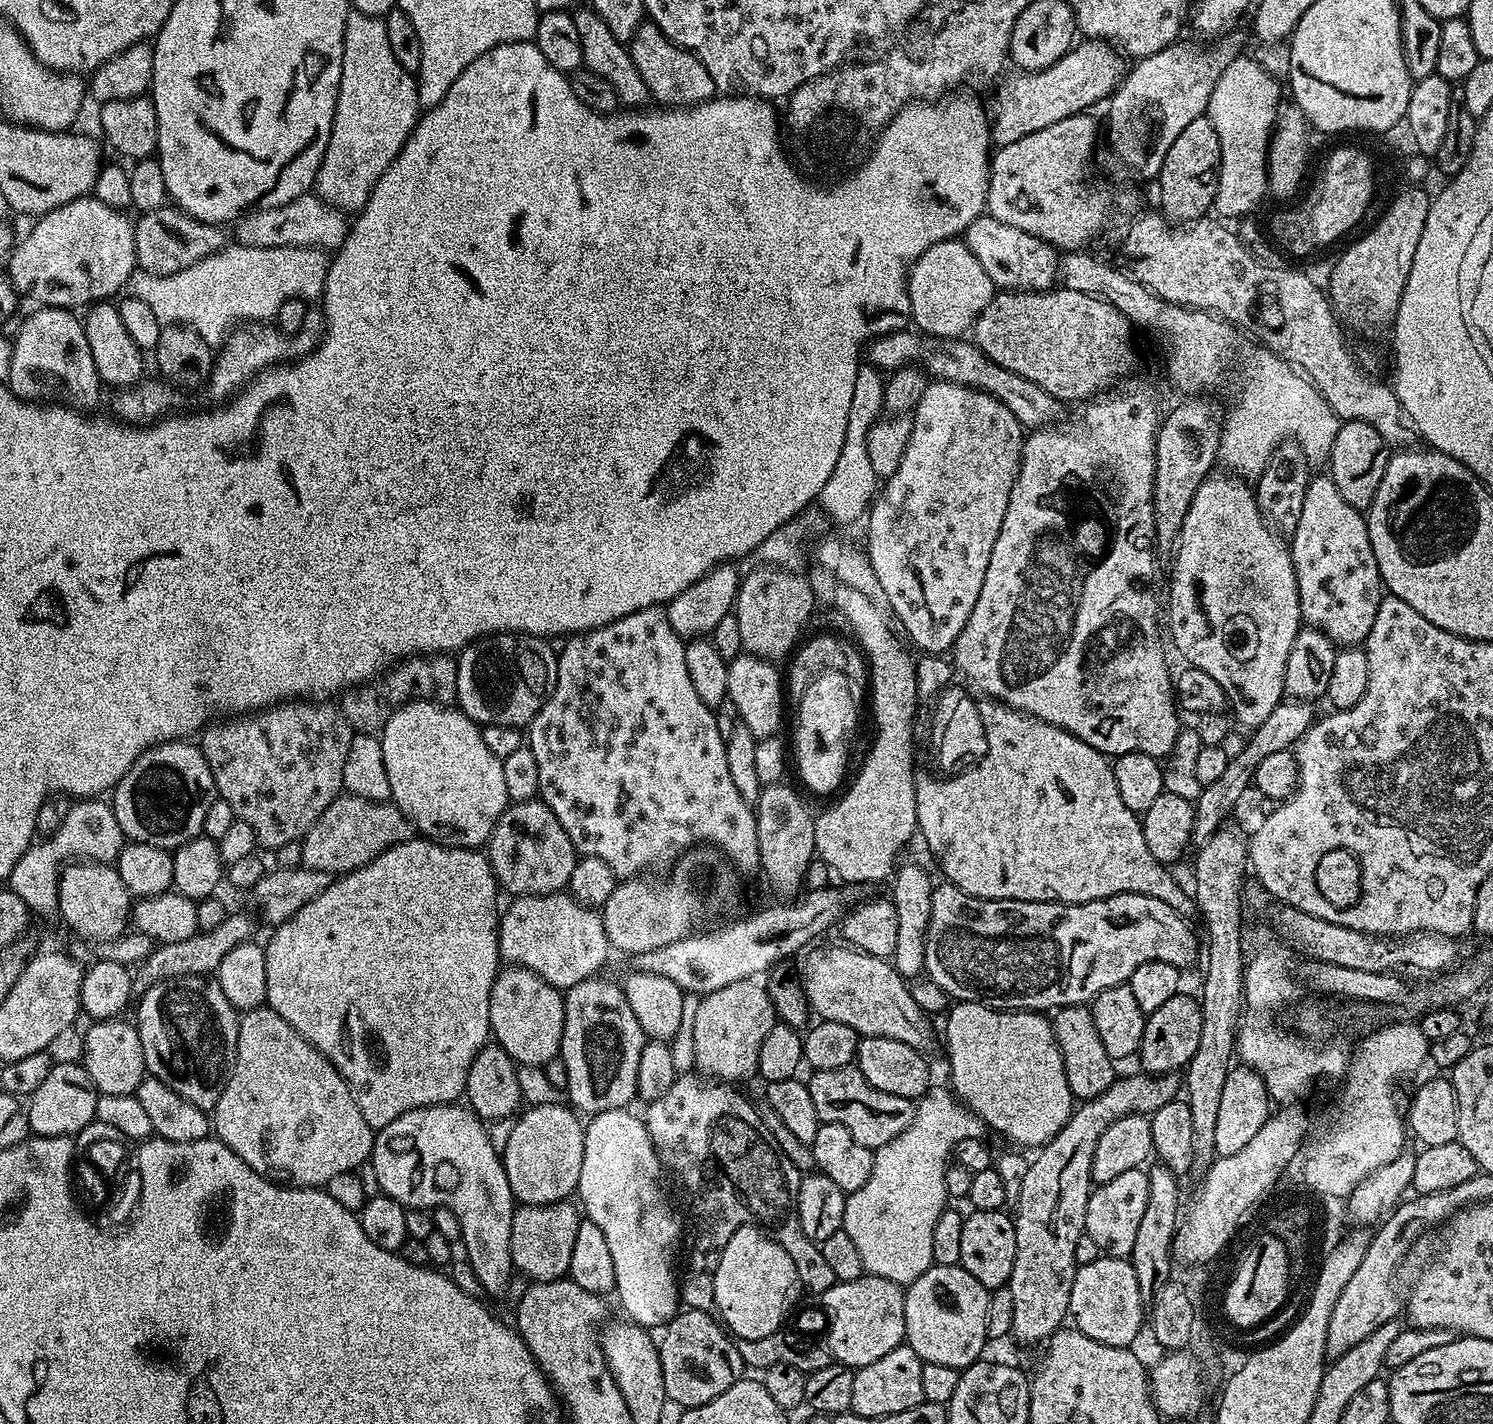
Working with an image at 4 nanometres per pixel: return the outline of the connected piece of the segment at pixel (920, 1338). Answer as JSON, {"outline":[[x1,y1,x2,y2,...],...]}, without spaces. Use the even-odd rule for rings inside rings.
{"outline":[[933,1264,913,1282,907,1285,904,1293,906,1306,906,1330,904,1339,912,1347,914,1354,925,1364,938,1362,938,1366,954,1366,961,1370,976,1363,985,1355,984,1344,989,1343,986,1330,986,1310,988,1309,989,1289,974,1278,959,1264]]}

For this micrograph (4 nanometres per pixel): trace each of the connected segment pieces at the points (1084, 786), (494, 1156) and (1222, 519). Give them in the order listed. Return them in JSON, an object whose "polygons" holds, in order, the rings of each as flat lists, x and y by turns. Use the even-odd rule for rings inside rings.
{"polygons":[[[984,698,979,701,979,710,982,726,985,728,988,749,983,757,971,766,949,775,949,780,939,780,936,776,916,777,916,827,919,835,924,835,930,851,936,855,940,868,945,872,947,883,955,884,966,894,977,896,983,900,1033,900,1034,902,1046,902,1051,900,1054,904,1085,904,1091,900,1110,898,1114,894,1123,892,1137,892,1158,898,1166,902,1166,906,1174,906,1178,914,1185,918,1197,915,1196,901,1191,895,1184,893,1184,888,1171,876,1169,869,1150,854,1150,846,1146,846,1144,837,1144,825,1141,817,1122,802,1122,794,1118,794,1118,782,1114,782,1114,770,1109,757,1104,753,1094,750,1082,738,1070,734,1057,724,1046,722,1037,716,1031,716,1025,712,1011,708,995,698]],[[460,1102,415,1108,394,1118,390,1126,375,1133,370,1161,377,1174,381,1193,394,1198,405,1208,454,1210,460,1223,462,1244,468,1247,466,1261,473,1268,481,1289,492,1296,500,1296,507,1290,508,1279,514,1276,510,1254,510,1226,514,1201,501,1153,494,1150,485,1121]],[[1210,474,1208,477,1204,479,1202,482,1202,486,1198,486,1198,490,1196,491,1196,497,1194,498,1194,502,1190,502,1190,510,1186,510,1186,518,1182,522,1182,530,1180,531,1180,538,1178,541,1178,551,1175,553,1176,556,1176,565,1172,568,1172,585,1168,588,1168,604,1166,600,1166,628,1167,628,1167,620,1168,620,1168,628,1172,631,1172,644,1177,648,1178,651,1181,652,1182,655,1185,656,1187,663,1191,665,1193,668,1197,668,1198,670,1206,670,1206,674,1210,674,1210,678,1214,678,1214,682,1218,682,1218,686,1222,686,1222,690,1224,691,1224,695,1226,697,1227,703,1232,704,1232,712,1231,715,1234,717,1235,723,1237,725,1240,724,1245,730,1251,730,1253,728,1257,728,1258,726,1262,726,1262,722,1266,722,1266,718,1269,716,1271,712,1274,710,1274,706,1278,706,1281,700,1285,699,1286,693,1284,691,1284,679,1286,678,1286,658,1290,658,1290,646,1294,646,1294,638,1300,633,1302,627,1302,619,1300,615,1300,606,1299,606,1299,590,1298,590,1298,582,1296,581,1295,574,1295,566,1292,561,1292,550,1289,544,1289,541,1285,539,1285,537,1281,536,1279,532,1273,532,1272,527,1269,526,1264,520,1263,514,1260,513,1260,507,1256,504,1256,494,1255,491,1251,487,1248,488,1243,479,1237,478,1232,474,1224,474,1228,476,1216,476,1217,474]]]}

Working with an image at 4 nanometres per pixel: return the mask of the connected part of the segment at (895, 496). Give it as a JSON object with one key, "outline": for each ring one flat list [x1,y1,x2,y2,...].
{"outline":[[946,380,929,383,926,394,922,394,922,402,918,402,911,417,910,442,906,446,906,454,902,454,902,463,898,466,898,470,894,470,892,476,887,477,885,484,888,485,885,488,883,485,882,491,875,497,866,516,866,521,868,520,866,555,874,574,878,576,878,581,890,598,895,619,900,620,905,626,907,639,909,641,912,639,921,648,921,653,944,654,956,643,958,634,962,634,966,620,974,610,974,602,978,602,978,594,982,594,982,581,986,579,990,566,990,550,994,550,998,530,1002,530,1004,525,1006,506,1012,501,1010,492,1014,490,1014,482,1020,473,1020,455,1024,453,1026,430,1018,422,1018,418,1014,418,1014,414,1010,414,1010,410,995,397,980,392,977,388,968,388,964,384,951,384]]}

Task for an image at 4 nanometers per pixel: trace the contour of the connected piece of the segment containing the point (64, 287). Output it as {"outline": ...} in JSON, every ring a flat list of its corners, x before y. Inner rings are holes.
{"outline":[[95,194,80,196,66,206,55,208,39,217,36,224,24,236,24,241,17,243,7,257,6,271,13,286,21,297,29,296,40,306,49,308,67,308,80,310,97,302,108,302,116,291,123,289,137,271,136,251,134,250,134,220,127,211,106,206]]}

